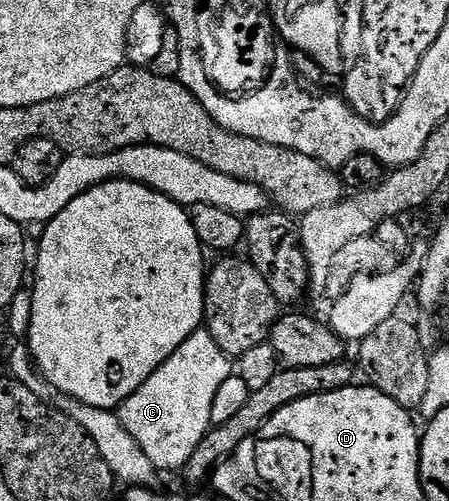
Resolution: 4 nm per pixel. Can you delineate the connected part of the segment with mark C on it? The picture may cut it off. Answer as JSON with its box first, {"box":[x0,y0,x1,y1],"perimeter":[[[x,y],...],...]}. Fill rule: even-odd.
{"box":[118,333,234,472],"perimeter":[[[199,333],[191,334],[175,350],[169,360],[159,366],[154,372],[154,376],[150,376],[150,380],[146,380],[146,384],[142,384],[142,388],[138,388],[138,392],[130,395],[118,408],[126,432],[130,432],[130,436],[134,436],[134,440],[138,440],[142,452],[146,452],[147,458],[149,458],[150,464],[154,464],[157,471],[160,472],[164,472],[164,470],[183,471],[186,460],[190,460],[190,456],[194,456],[194,448],[198,448],[198,444],[202,444],[202,440],[213,427],[210,408],[214,408],[214,395],[222,388],[223,381],[227,380],[234,372],[233,361],[228,355],[221,352],[218,344],[211,340],[200,342],[200,337]]]}

